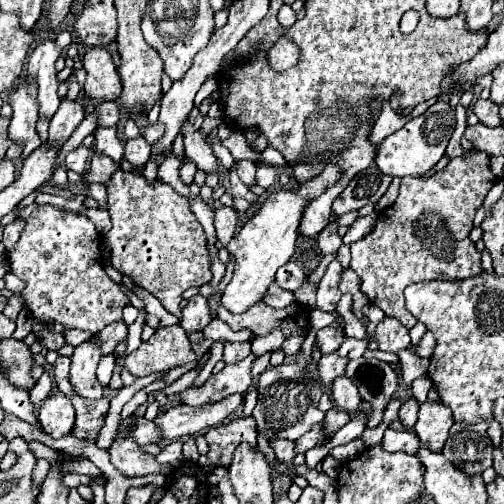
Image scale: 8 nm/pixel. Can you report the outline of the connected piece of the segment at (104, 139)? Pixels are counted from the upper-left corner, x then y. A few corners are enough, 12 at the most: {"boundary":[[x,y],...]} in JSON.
{"boundary":[[98,127],[96,153],[108,155],[120,165],[124,143],[116,127]]}

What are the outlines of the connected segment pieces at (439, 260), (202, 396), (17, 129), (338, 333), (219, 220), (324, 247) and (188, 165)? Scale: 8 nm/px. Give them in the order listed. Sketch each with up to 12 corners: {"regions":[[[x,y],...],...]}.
{"regions":[[[454,157],[350,245],[362,293],[412,329],[404,289],[484,271],[468,235],[496,183]],[[254,355],[226,365],[202,387],[184,389],[180,403],[202,407],[246,393]],[[24,83],[10,93],[8,135],[26,159],[42,143],[36,95]],[[324,327],[316,333],[316,347],[334,353],[344,341],[344,331]],[[232,207],[216,209],[216,237],[226,247],[238,215]],[[334,229],[318,235],[320,257],[334,255],[342,237]],[[184,161],[180,167],[180,179],[186,185],[194,183],[196,165]]]}

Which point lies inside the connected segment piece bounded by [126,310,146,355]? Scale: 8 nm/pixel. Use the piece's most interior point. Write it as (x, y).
(134, 341)

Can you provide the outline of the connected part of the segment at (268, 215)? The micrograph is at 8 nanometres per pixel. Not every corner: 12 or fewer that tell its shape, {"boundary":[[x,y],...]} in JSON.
{"boundary":[[326,163],[296,189],[266,197],[228,243],[236,257],[222,305],[262,299],[296,251],[306,205],[338,183]]}

